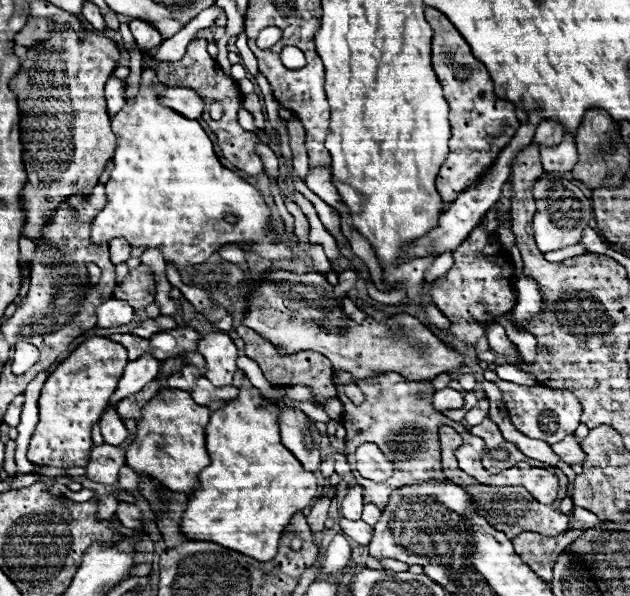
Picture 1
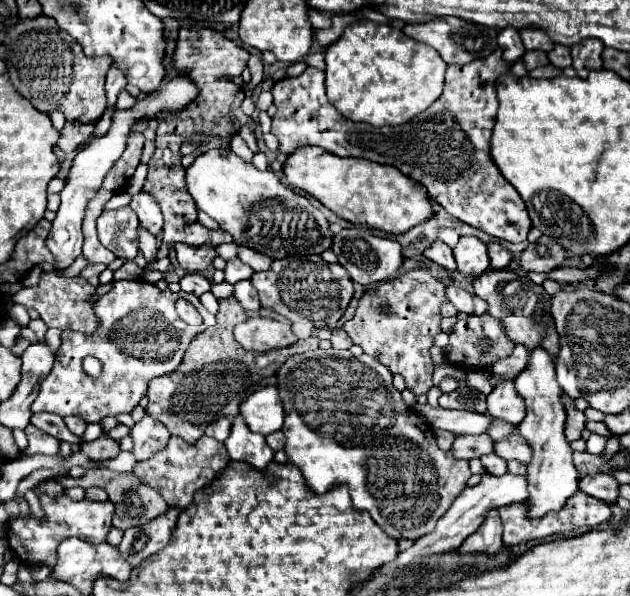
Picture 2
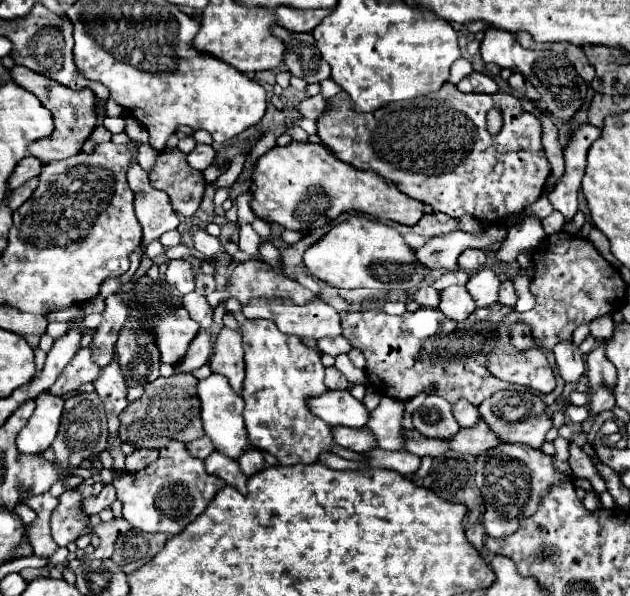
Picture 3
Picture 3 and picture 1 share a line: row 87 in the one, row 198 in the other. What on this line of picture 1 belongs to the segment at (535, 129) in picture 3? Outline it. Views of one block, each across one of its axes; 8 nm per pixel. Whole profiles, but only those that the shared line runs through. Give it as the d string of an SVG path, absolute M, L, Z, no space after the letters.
M426 8L426 20L434 30L432 38L432 66L434 72L444 88L444 96L450 104L450 124L452 124L452 138L450 138L450 154L444 166L440 168L436 188L444 198L444 210L456 200L456 196L474 184L478 178L486 174L486 170L496 160L498 152L510 142L518 128L518 118L514 112L514 104L502 100L494 94L492 78L482 62L478 62L462 38L462 34L444 18L442 12Z

